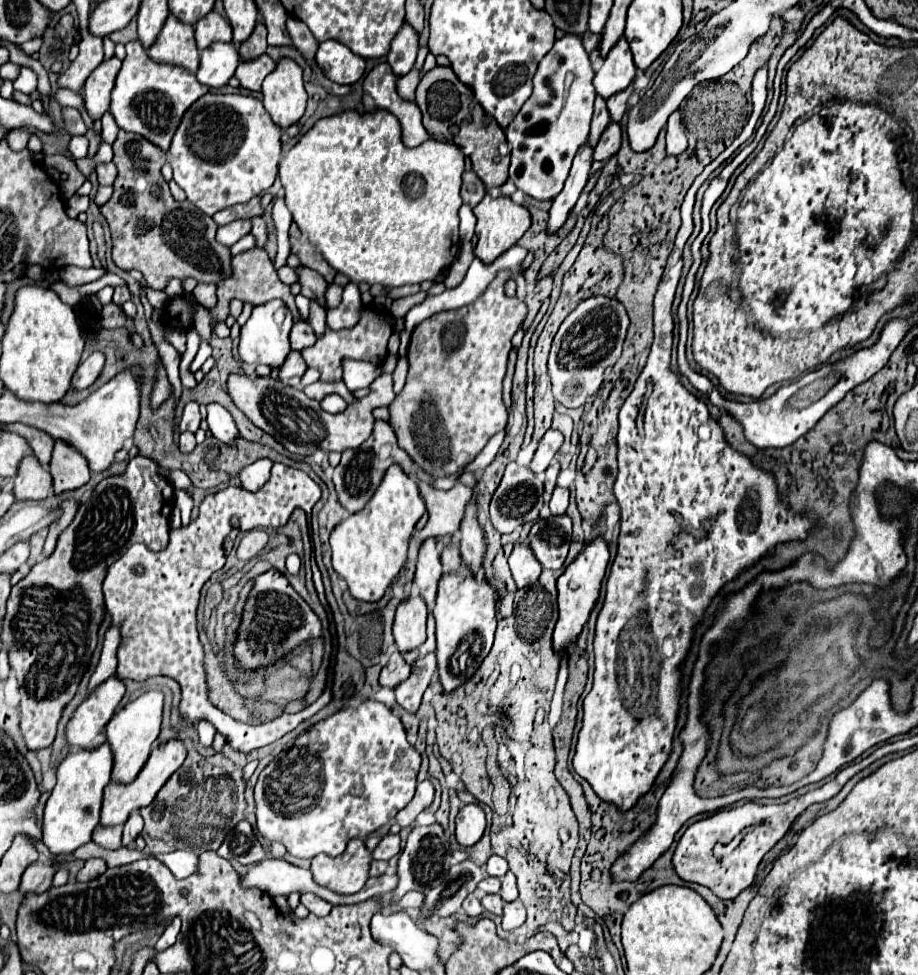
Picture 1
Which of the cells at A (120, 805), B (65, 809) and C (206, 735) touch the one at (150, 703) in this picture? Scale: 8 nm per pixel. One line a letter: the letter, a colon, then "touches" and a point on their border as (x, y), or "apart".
A: touches (140, 769)
B: touches (113, 759)
C: apart

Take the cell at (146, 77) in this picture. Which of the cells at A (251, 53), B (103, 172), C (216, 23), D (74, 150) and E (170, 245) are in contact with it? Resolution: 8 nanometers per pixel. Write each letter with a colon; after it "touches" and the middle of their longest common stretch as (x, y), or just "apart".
A: apart
B: apart
C: apart
D: apart
E: touches (144, 138)

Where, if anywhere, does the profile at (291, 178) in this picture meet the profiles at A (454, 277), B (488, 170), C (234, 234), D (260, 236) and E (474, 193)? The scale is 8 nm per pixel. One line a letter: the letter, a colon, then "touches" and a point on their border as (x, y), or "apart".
A: touches (453, 259)
B: touches (450, 141)
C: apart
D: apart
E: touches (460, 188)

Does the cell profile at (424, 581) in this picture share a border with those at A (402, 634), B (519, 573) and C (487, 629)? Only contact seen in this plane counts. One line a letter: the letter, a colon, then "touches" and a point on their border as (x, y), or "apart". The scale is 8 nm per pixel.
A: touches (423, 599)
B: apart
C: touches (437, 587)

